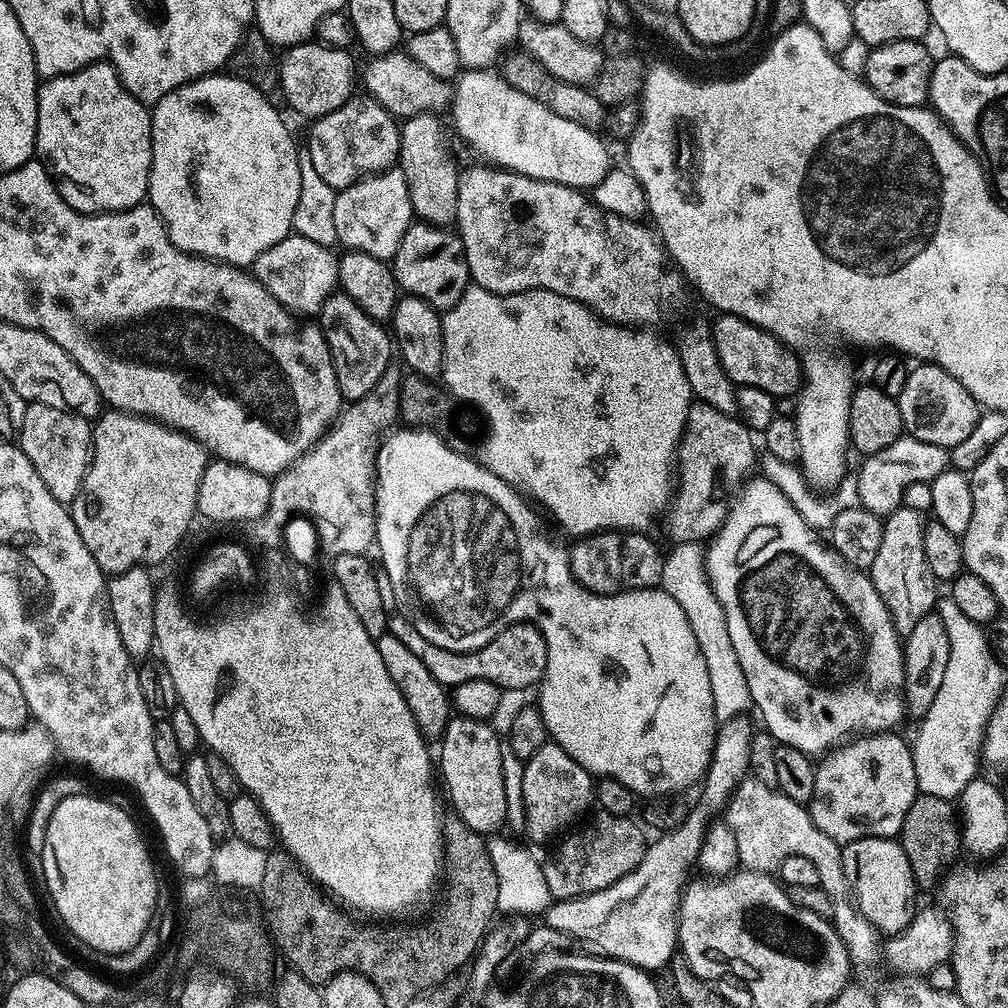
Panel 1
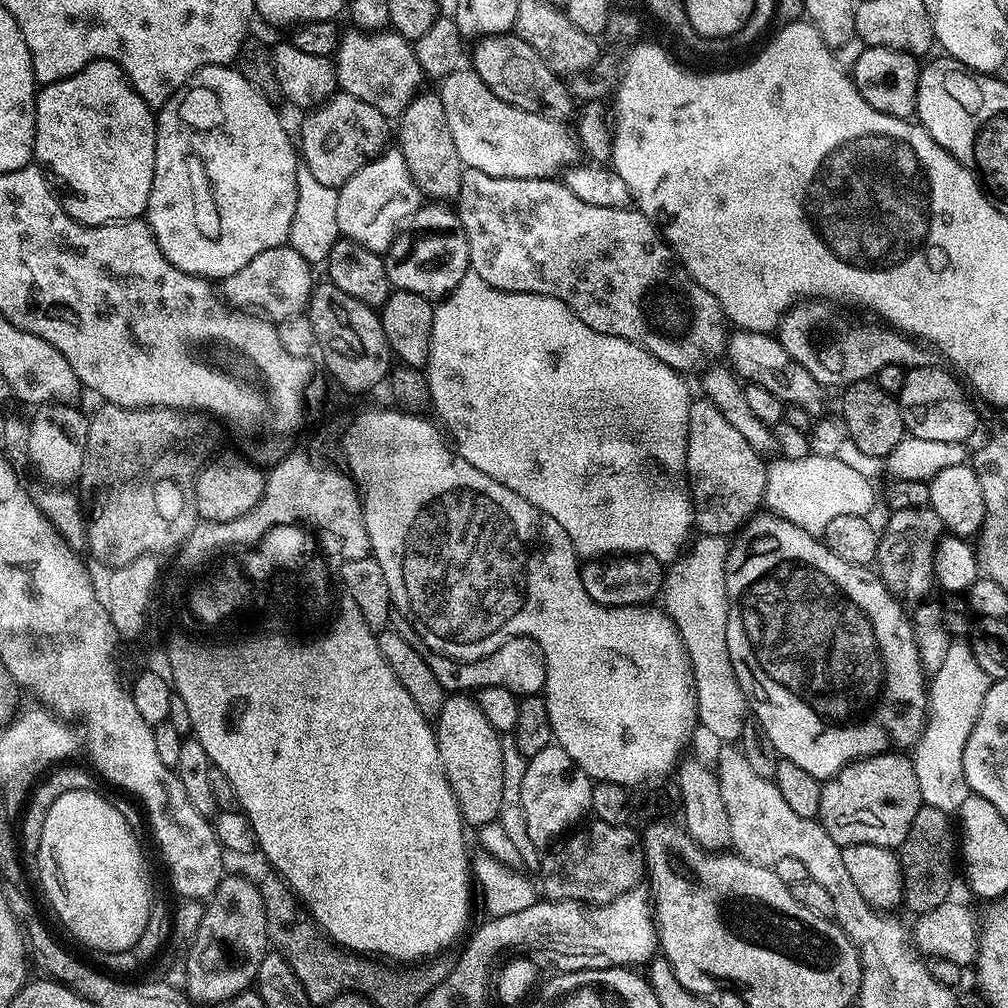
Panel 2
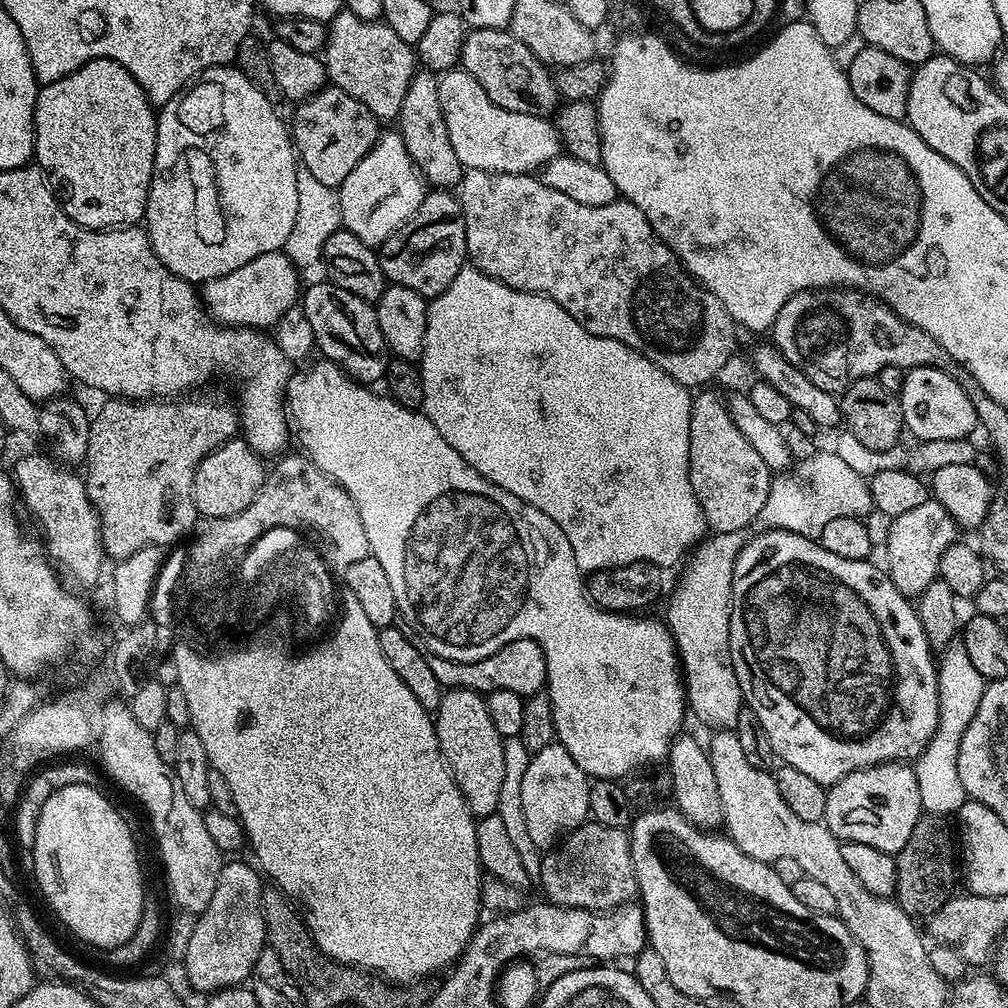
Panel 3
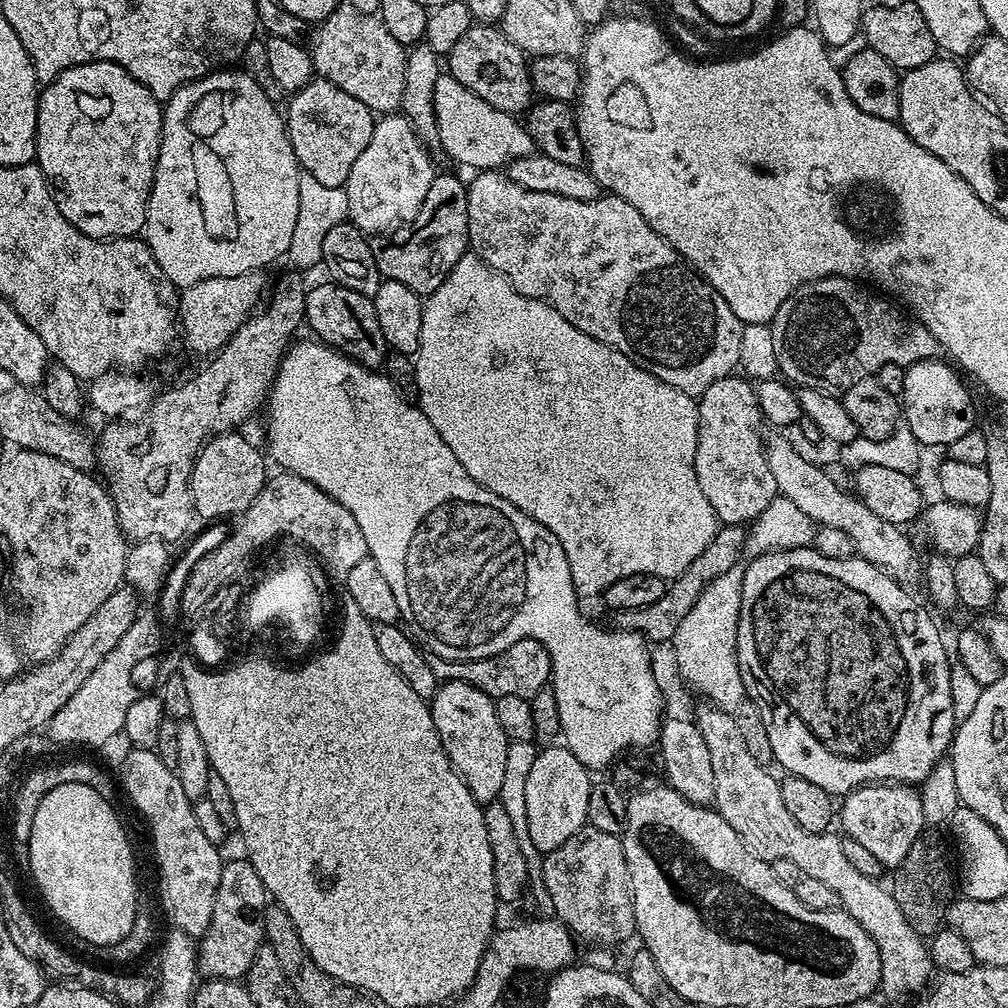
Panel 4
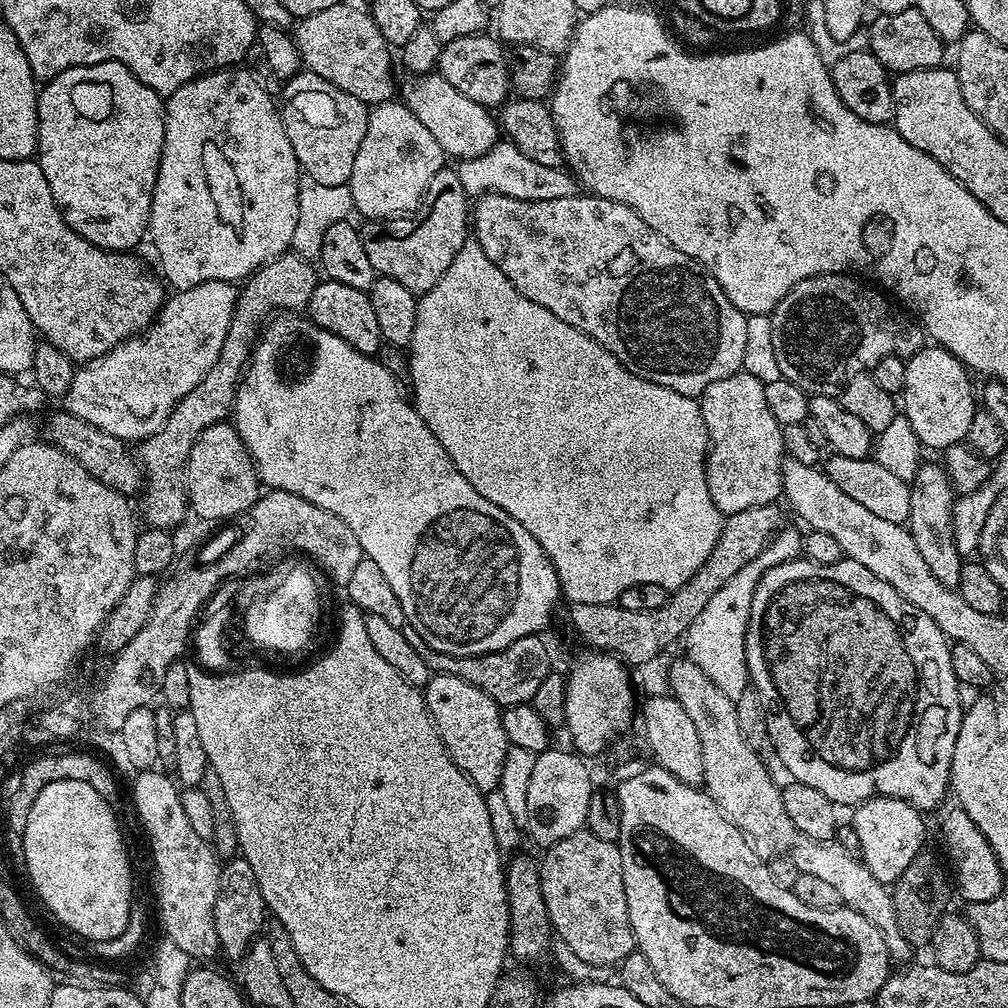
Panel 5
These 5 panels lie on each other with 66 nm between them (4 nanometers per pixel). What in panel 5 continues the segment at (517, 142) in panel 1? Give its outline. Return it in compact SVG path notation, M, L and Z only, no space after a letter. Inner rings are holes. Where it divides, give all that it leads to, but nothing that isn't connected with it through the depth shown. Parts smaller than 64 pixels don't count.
M439 74L421 75L414 82L408 88L408 108L416 115L418 122L434 134L444 153L449 157L460 156L461 161L466 161L495 147L498 143L498 120L489 109L466 98L466 94L458 94L458 90L454 90L454 86L450 86L450 82Z

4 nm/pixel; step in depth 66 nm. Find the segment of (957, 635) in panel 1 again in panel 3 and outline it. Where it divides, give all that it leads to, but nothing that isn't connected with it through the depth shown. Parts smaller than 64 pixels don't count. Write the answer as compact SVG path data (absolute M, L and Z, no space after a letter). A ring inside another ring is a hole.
M953 642L943 649L939 657L936 677L938 678L938 702L940 703L940 721L936 733L924 747L924 752L915 761L918 790L922 794L922 809L925 813L945 818L959 813L966 799L962 778L958 778L958 750L962 746L962 734L966 734L966 726L974 718L978 710L978 702L982 702L982 694L986 681L966 655L963 643Z

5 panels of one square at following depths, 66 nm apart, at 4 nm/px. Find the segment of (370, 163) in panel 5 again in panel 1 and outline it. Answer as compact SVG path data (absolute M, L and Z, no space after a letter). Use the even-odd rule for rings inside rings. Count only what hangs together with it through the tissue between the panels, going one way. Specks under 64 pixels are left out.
M399 166L385 168L384 171L365 176L348 188L336 193L334 202L334 230L337 241L345 249L365 252L374 258L388 262L395 256L406 230L414 223L403 172Z

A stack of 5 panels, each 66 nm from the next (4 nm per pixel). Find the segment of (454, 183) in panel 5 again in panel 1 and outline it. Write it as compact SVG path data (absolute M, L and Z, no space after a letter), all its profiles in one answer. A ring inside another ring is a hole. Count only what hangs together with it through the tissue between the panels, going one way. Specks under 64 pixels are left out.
M414 222L406 230L395 256L390 261L390 267L396 276L396 283L407 295L422 298L437 310L447 310L455 306L458 298L470 287L468 270L468 253L463 235L459 231L451 232L452 228L439 224Z

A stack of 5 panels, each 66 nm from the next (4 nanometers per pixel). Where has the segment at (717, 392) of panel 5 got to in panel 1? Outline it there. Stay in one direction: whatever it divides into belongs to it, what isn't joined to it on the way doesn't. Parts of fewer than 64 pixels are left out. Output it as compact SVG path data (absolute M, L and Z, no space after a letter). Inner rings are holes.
M699 402L689 408L684 439L678 449L678 489L668 516L676 544L704 542L720 531L738 493L749 479L748 471L757 463L752 439L748 425L736 416L727 416L722 410Z

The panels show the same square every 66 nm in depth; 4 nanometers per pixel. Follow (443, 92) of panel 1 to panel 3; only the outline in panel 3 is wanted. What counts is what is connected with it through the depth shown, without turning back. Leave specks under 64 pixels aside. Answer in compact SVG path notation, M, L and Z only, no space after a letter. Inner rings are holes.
M347 9L329 21L328 45L324 51L325 68L333 87L350 94L371 110L377 119L397 119L407 88L416 71L413 47L402 41L381 21L360 20Z

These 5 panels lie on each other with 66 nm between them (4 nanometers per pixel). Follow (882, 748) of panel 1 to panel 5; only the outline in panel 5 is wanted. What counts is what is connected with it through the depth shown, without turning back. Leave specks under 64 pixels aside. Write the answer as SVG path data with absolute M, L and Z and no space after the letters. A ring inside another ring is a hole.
M874 796L855 805L856 812L850 817L853 830L856 831L858 842L861 844L862 863L878 878L878 882L893 885L914 862L914 858L925 847L924 820L921 809L909 804L907 800L899 800L893 796Z

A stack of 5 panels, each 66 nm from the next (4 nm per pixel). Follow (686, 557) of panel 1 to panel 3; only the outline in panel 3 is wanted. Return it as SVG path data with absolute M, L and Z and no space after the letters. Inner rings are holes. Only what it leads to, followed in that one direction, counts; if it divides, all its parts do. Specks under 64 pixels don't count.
M705 538L696 545L683 565L684 573L668 600L666 623L676 642L686 685L686 704L712 730L732 730L744 704L730 658L732 617L732 567L742 547L736 538ZM688 564L688 565L687 565Z

